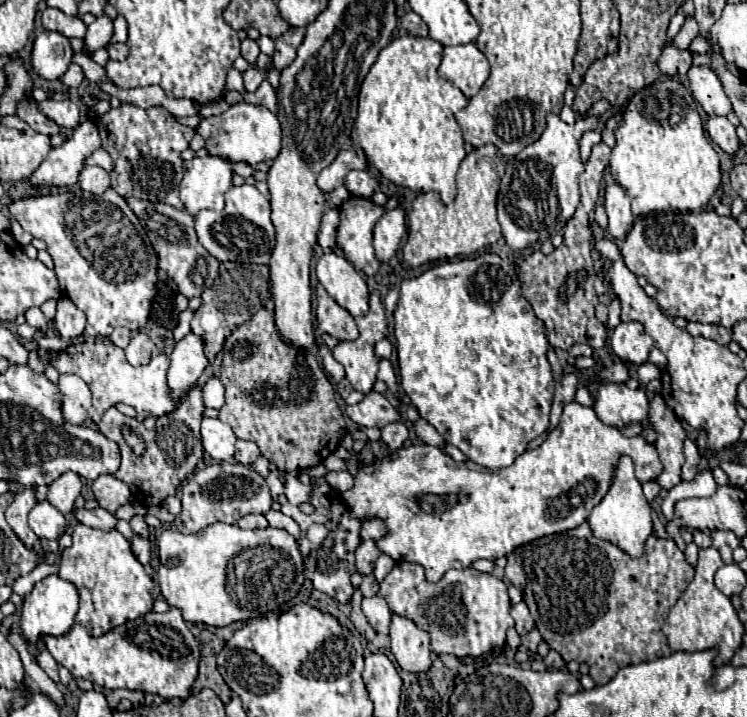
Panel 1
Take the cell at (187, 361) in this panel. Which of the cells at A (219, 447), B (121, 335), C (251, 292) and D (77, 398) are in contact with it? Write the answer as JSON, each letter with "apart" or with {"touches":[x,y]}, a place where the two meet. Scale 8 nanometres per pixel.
{"A":"apart","B":"apart","C":{"touches":[203,343]},"D":"apart"}

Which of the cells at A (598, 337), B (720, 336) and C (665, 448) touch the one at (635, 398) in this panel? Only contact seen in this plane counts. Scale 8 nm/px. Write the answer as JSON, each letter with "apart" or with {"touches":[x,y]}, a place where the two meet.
{"A":"apart","B":"apart","C":{"touches":[650,422]}}

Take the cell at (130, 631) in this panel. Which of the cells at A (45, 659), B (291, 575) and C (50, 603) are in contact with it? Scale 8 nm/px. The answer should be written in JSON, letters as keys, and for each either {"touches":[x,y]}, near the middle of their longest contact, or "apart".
{"A":{"touches":[52,656]},"B":{"touches":[180,611]},"C":{"touches":[55,635]}}

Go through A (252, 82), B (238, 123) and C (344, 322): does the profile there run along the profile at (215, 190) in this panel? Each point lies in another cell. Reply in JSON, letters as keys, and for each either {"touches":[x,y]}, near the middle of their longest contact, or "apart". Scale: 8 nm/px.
{"A":"apart","B":{"touches":[222,158]},"C":"apart"}

